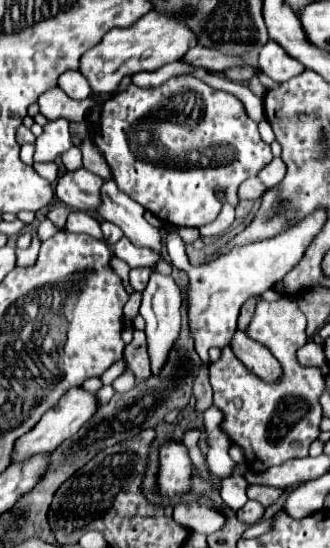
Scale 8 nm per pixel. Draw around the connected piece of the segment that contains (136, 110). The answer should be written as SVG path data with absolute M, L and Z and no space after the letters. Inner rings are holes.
M190 75L172 77L154 89L138 89L130 85L118 97L98 105L86 123L88 135L110 165L116 185L130 199L138 201L144 205L144 209L152 211L158 219L170 225L204 227L212 223L222 209L222 201L216 197L216 187L224 187L228 191L228 203L236 205L238 185L244 179L258 175L258 171L272 161L270 145L260 139L258 125L246 115L244 103L238 97L226 91L216 91ZM156 153L186 153L186 157L184 161L162 161L156 159ZM190 153L214 153L214 159L210 157L206 161L194 163Z

